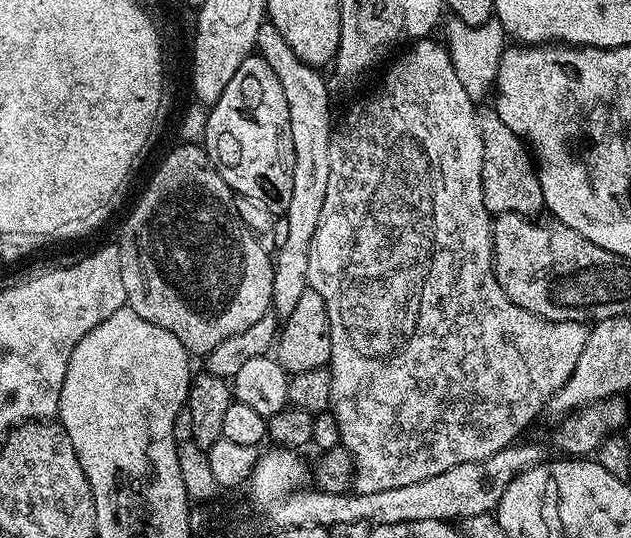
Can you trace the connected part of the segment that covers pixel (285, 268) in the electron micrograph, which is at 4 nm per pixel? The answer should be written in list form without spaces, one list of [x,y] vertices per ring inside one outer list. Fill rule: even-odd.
[[[264,20],[259,25],[255,50],[258,57],[263,58],[269,68],[273,68],[273,76],[277,76],[285,92],[285,104],[289,104],[289,136],[293,136],[293,196],[289,196],[289,208],[285,215],[289,222],[289,232],[285,244],[273,254],[271,293],[271,310],[276,315],[285,316],[297,304],[301,292],[309,289],[309,244],[321,216],[321,204],[325,204],[325,184],[329,184],[329,140],[333,129],[331,98],[327,95],[326,82],[319,75],[322,73],[300,60],[269,20]]]

